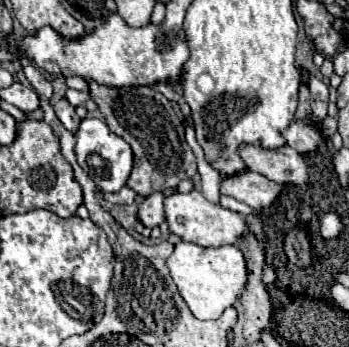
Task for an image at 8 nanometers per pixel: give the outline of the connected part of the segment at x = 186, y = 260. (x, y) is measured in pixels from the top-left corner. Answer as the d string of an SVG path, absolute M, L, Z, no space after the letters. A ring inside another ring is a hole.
M181 242L167 258L167 268L189 310L199 320L217 320L225 308L235 304L247 284L245 258L237 246L203 248L191 242Z

